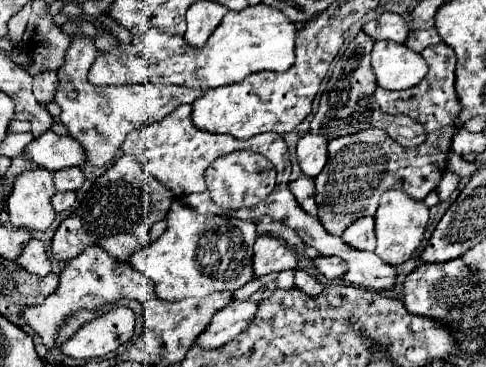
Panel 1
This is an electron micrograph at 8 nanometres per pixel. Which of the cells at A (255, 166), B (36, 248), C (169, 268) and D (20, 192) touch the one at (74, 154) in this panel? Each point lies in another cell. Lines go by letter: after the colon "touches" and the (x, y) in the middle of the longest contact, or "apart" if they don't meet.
A: apart
B: apart
C: apart
D: touches (45, 168)

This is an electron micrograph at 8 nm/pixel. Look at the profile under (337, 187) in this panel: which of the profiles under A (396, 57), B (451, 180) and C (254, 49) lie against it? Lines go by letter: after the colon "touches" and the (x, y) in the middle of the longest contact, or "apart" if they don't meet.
A: touches (410, 86)
B: touches (439, 181)
C: apart

